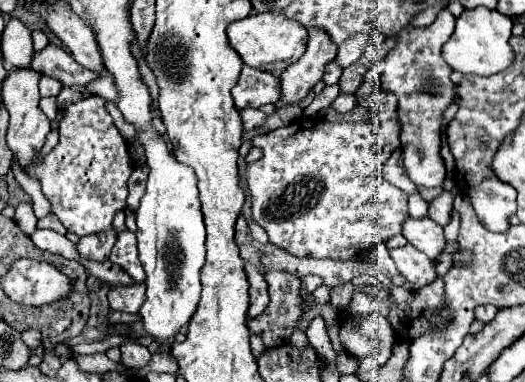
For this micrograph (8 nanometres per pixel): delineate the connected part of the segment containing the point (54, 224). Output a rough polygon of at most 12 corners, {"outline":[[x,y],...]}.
{"outline":[[54,214],[38,220],[40,230],[50,228],[60,234],[68,232]]}

